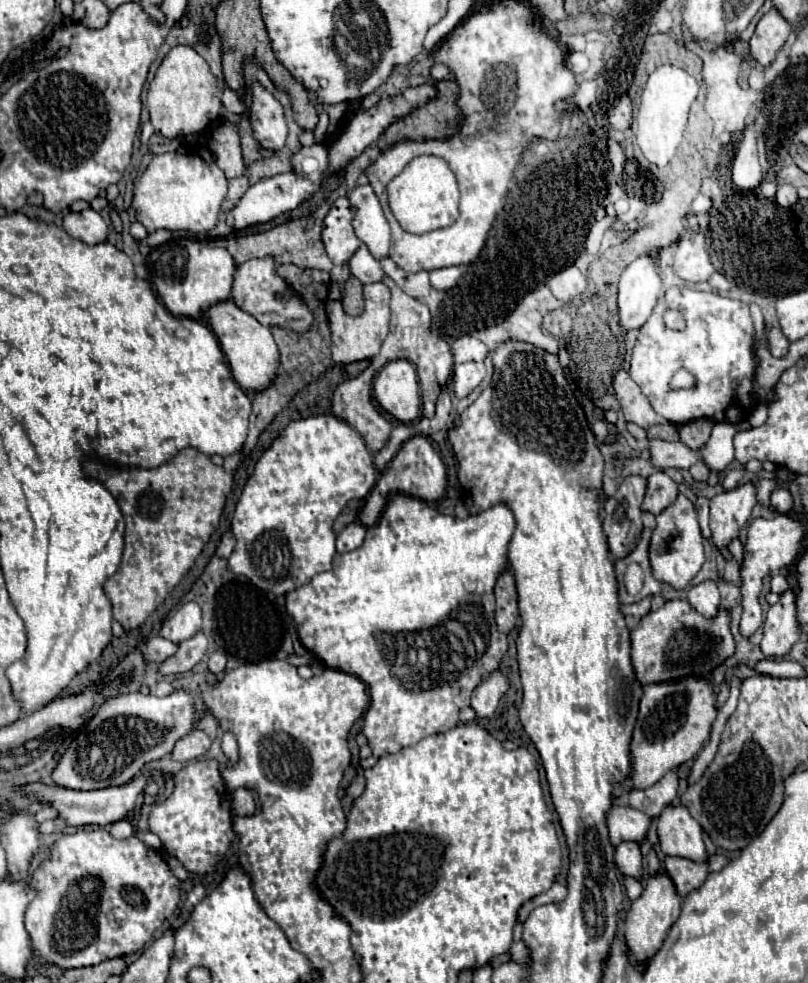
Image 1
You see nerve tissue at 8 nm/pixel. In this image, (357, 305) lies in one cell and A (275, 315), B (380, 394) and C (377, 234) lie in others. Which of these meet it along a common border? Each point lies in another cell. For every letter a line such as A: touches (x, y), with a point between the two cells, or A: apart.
A: apart
B: apart
C: apart

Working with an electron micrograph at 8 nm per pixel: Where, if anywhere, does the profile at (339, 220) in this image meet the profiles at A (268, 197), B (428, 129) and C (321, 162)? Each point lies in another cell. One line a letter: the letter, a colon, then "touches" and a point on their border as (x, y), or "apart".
A: apart
B: apart
C: apart

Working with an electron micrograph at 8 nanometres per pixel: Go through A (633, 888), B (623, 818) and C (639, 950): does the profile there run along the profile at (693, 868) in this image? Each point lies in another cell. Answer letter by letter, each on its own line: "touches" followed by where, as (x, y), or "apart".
A: apart
B: apart
C: touches (673, 882)

